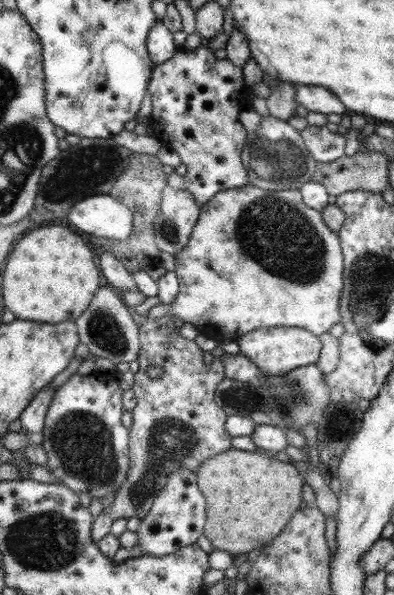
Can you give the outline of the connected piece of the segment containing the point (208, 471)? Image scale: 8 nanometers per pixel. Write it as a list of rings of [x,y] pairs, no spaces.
[[[230,448],[203,460],[195,471],[200,493],[206,498],[208,528],[203,536],[216,550],[236,556],[264,547],[286,527],[288,518],[302,504],[302,478],[275,457]]]

